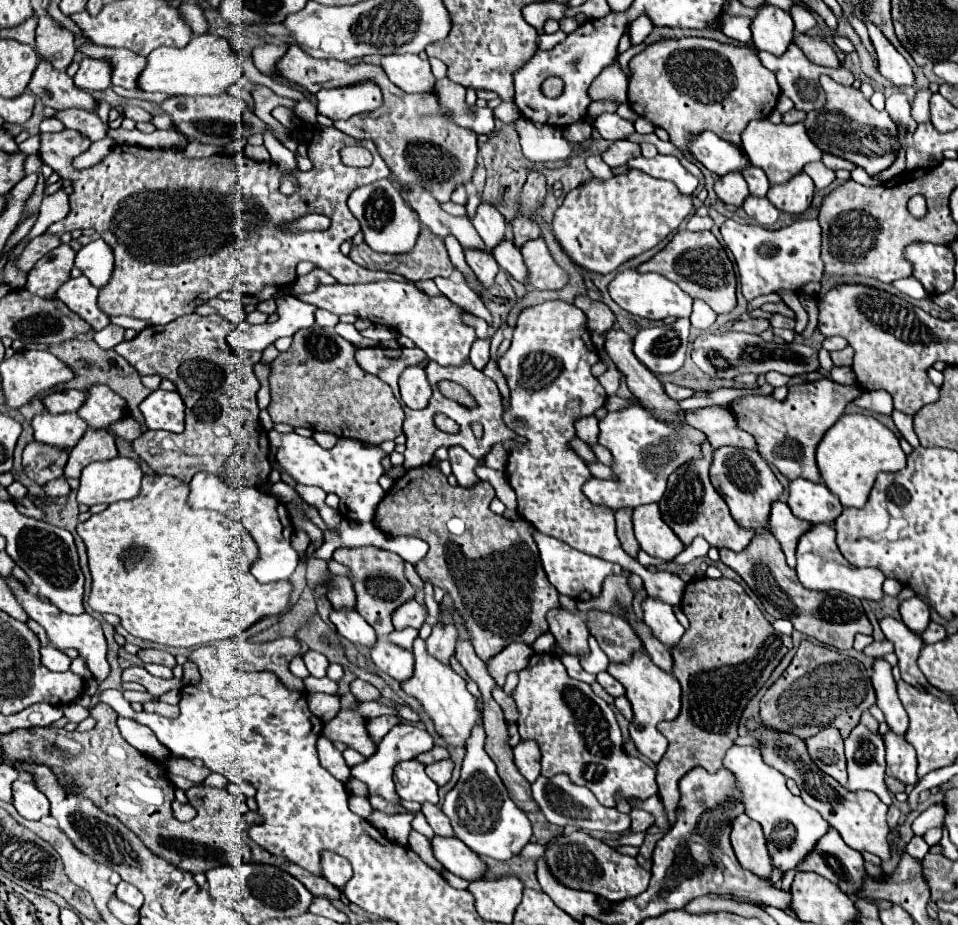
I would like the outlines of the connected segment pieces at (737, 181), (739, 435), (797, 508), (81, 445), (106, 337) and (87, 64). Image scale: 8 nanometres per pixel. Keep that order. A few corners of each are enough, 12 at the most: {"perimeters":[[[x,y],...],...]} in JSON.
{"perimeters":[[[740,172],[718,176],[714,192],[724,204],[742,206],[750,194]],[[722,406],[686,412],[686,422],[706,434],[712,448],[756,450]],[[790,482],[788,506],[810,524],[834,524],[844,510],[824,484]],[[88,428],[72,448],[64,476],[118,456],[114,436]],[[108,324],[94,334],[100,348],[114,348],[124,340],[124,328]],[[84,58],[74,76],[82,90],[106,90],[110,66]]]}

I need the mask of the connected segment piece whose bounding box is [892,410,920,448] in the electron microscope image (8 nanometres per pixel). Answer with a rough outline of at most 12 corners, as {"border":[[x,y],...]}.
{"border":[[894,410],[892,420],[912,448],[920,446],[912,418]]}

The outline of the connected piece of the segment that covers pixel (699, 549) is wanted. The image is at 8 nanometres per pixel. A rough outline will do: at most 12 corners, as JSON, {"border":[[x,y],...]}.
{"border":[[696,537],[680,556],[676,564],[706,556],[710,550],[704,538]]}

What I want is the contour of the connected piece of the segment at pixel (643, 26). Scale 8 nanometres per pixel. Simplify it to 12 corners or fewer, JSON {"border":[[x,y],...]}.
{"border":[[646,16],[632,22],[628,30],[632,46],[642,44],[652,32]]}

